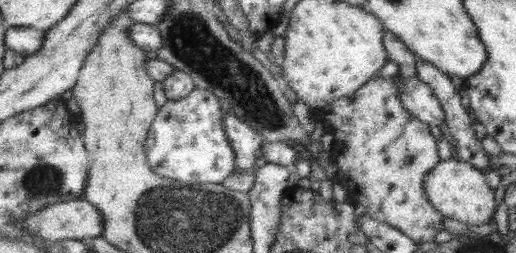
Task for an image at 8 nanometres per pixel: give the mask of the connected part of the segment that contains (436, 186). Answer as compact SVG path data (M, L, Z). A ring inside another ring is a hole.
M449 157L439 160L423 177L425 198L440 215L467 226L480 226L494 217L495 193L485 182L485 176L470 163Z

